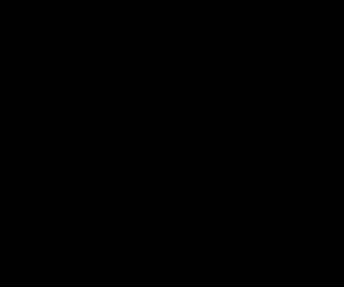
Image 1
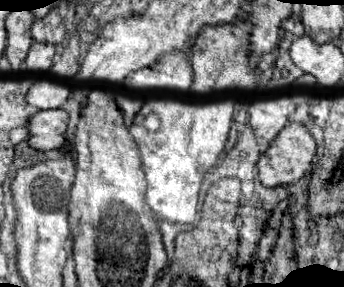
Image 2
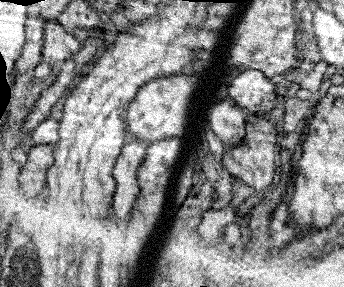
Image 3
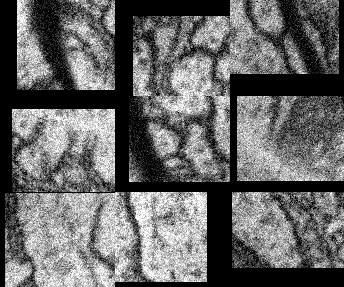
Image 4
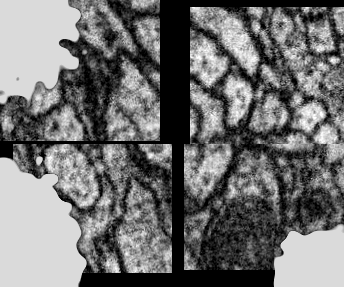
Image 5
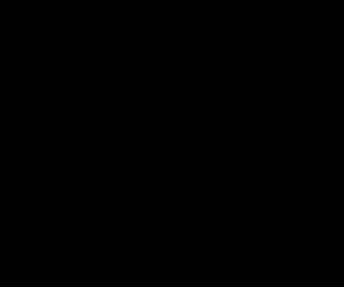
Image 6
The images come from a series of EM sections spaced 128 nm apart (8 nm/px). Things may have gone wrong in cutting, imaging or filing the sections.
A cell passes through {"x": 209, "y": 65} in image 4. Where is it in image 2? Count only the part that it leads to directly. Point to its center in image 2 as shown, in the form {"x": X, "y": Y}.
{"x": 285, "y": 162}

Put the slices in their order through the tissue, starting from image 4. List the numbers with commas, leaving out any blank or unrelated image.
4, 3, 2, 5

